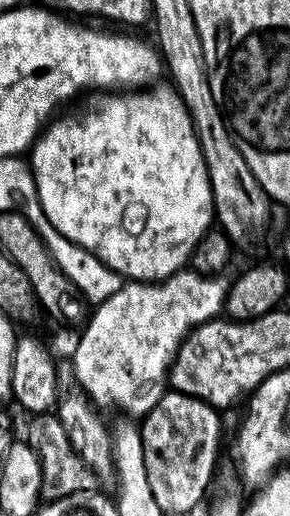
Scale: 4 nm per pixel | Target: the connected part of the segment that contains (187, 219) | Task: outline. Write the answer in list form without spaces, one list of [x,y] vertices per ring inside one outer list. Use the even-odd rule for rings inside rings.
[[[170,89],[155,90],[152,94],[143,92],[123,92],[120,98],[107,96],[104,102],[99,102],[95,110],[87,110],[84,114],[71,114],[68,118],[56,117],[35,139],[29,150],[29,165],[35,175],[34,193],[39,193],[39,206],[42,217],[47,218],[69,240],[77,245],[92,250],[101,261],[106,262],[111,269],[122,274],[124,279],[137,282],[158,282],[161,278],[168,278],[176,270],[184,269],[188,265],[191,253],[203,235],[207,233],[213,222],[213,207],[211,204],[211,181],[207,175],[207,165],[203,159],[203,149],[199,146],[199,136],[195,133],[195,125],[186,106]]]

